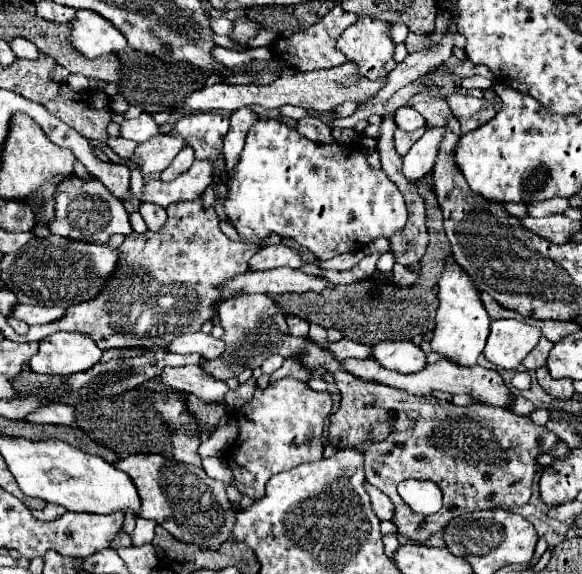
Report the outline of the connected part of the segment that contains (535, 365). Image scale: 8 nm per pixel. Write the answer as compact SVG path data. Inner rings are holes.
M542 338L542 340L536 344L536 348L530 352L530 356L524 358L524 362L522 362L524 368L526 368L526 370L538 370L540 366L544 366L544 360L548 358L550 348L552 348L552 342L550 342L548 338Z

